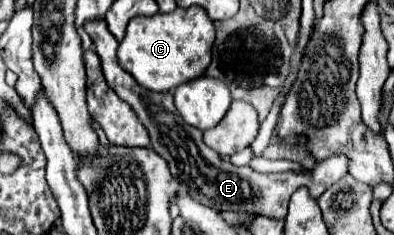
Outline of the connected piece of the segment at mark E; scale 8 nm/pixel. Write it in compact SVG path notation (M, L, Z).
M103 19L89 21L85 25L85 31L93 39L93 49L101 57L103 73L113 87L113 91L129 103L129 107L137 113L139 121L151 135L151 147L157 155L161 155L171 169L171 175L177 183L181 183L181 191L187 193L191 199L203 203L205 207L211 207L213 211L247 211L247 213L259 213L263 217L271 219L283 219L287 215L289 197L299 187L309 187L313 197L319 197L325 193L333 183L337 183L347 173L347 155L333 155L325 161L319 161L311 175L297 175L297 173L257 173L251 167L235 167L231 161L225 161L221 155L215 155L211 147L203 143L203 135L199 129L183 123L181 115L177 113L173 105L173 93L171 91L149 91L139 87L131 75L119 67L117 61L117 45L119 41L109 33Z

